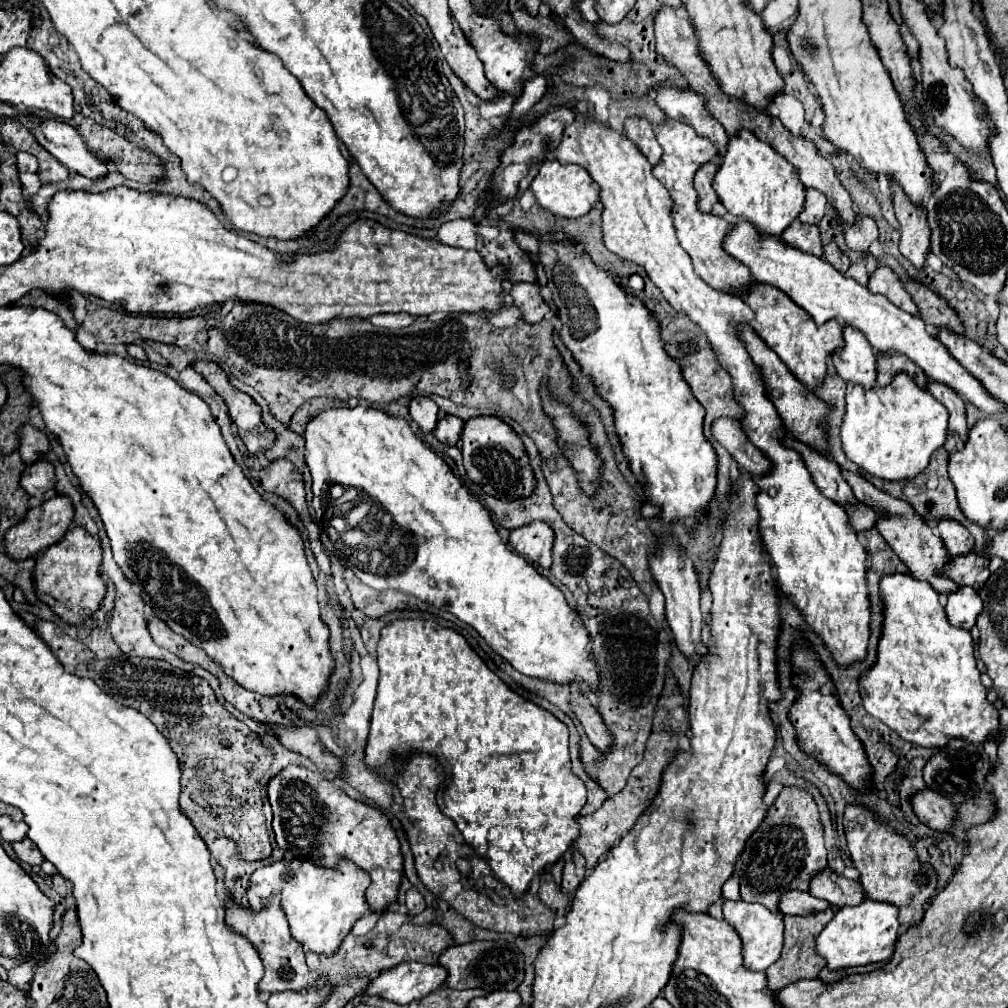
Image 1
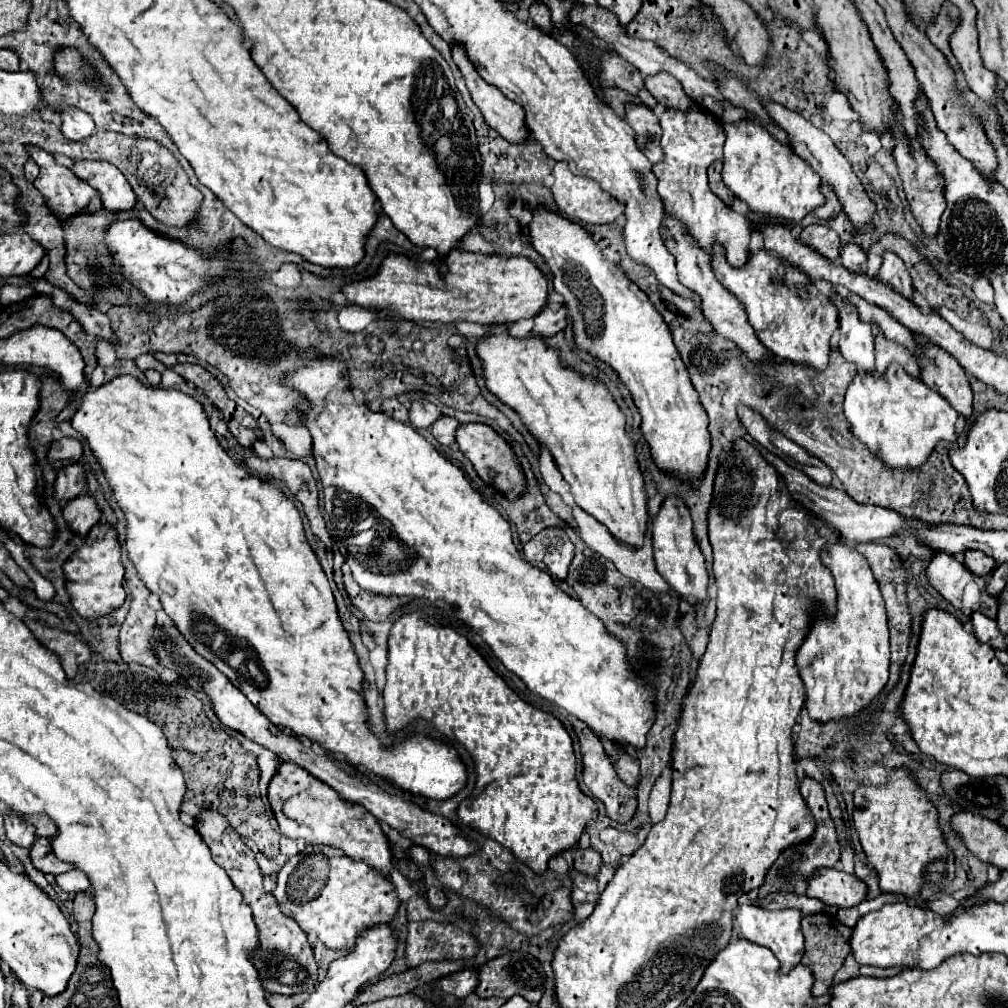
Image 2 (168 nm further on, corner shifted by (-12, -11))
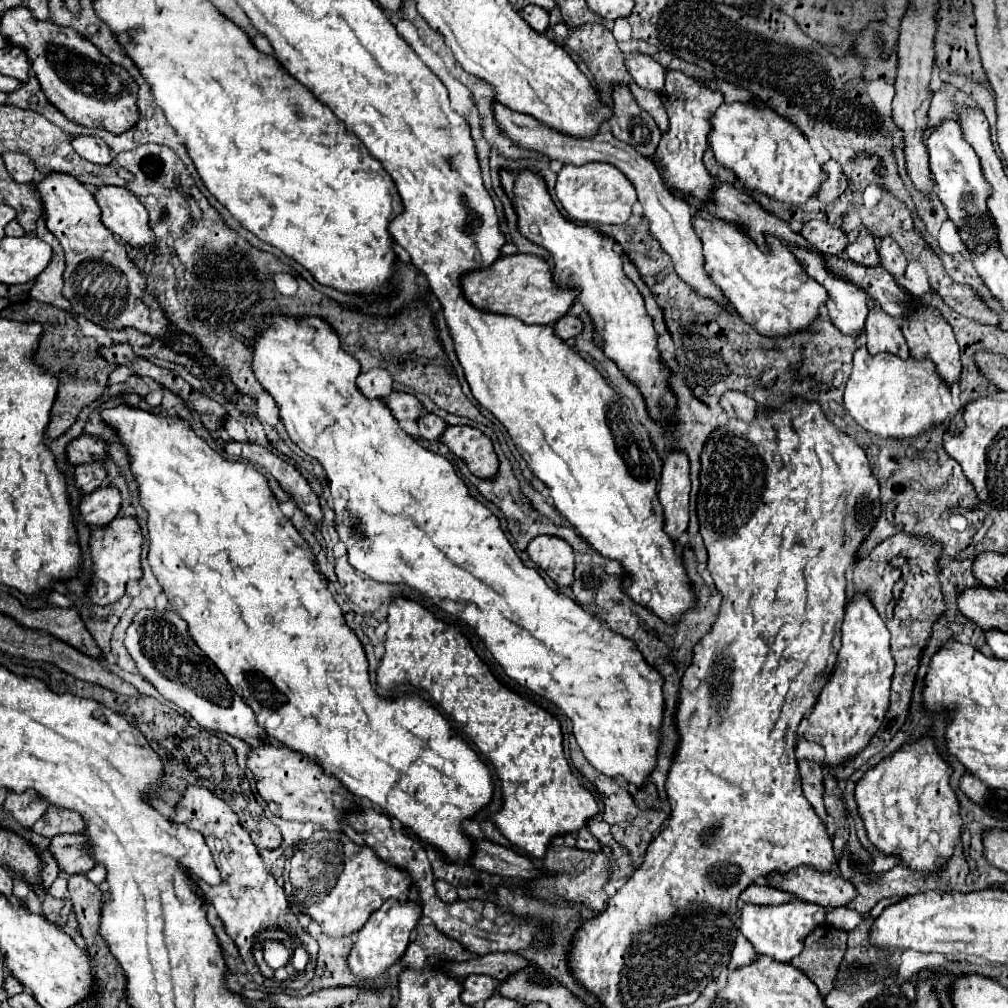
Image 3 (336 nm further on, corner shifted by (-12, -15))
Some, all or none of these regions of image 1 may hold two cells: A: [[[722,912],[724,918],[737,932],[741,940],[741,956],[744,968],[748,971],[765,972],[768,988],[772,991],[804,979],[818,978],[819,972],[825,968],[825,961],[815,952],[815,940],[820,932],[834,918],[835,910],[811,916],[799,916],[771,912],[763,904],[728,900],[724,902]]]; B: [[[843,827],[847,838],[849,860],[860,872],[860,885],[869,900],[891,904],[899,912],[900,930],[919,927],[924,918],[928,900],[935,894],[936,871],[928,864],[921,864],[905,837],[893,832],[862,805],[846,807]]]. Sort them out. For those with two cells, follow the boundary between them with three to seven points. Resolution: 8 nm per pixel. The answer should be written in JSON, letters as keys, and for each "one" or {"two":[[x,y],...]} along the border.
{"A":{"two":[[782,914],[784,926],[782,947],[779,956],[764,971]]},"B":"one"}

